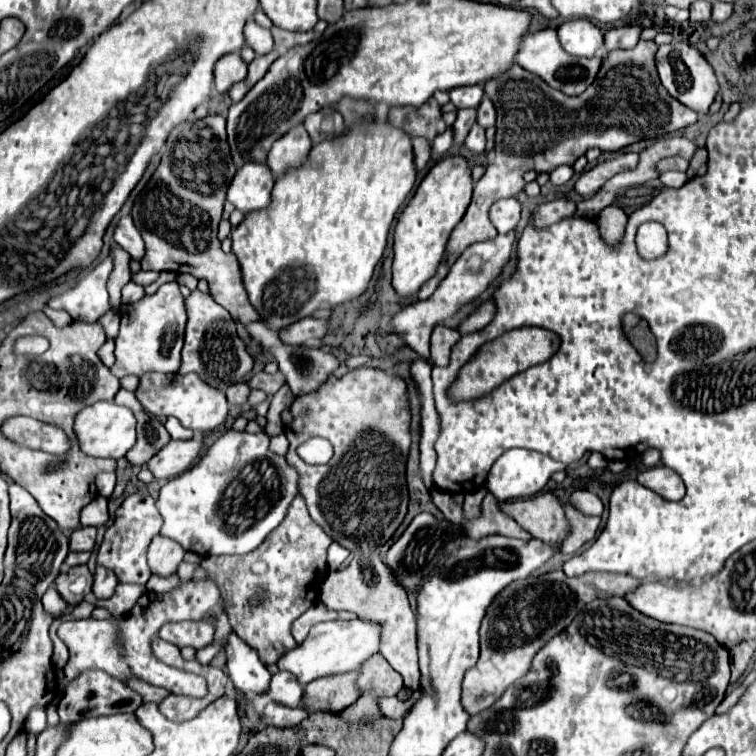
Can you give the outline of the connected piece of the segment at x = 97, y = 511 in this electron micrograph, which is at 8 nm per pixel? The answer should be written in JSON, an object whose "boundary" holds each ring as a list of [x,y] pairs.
{"boundary":[[[95,497],[85,509],[81,509],[81,525],[83,527],[101,527],[109,519],[107,511],[107,499],[105,497]]]}

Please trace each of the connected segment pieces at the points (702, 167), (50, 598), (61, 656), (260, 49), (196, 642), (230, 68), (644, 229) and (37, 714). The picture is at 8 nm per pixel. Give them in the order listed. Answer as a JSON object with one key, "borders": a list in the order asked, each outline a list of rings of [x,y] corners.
{"borders":[[[[699,149],[695,153],[695,157],[691,159],[691,163],[689,163],[687,175],[695,177],[695,175],[703,175],[705,171],[707,171],[707,149]]],[[[51,585],[45,595],[43,595],[43,605],[45,605],[45,611],[47,613],[53,613],[57,619],[61,617],[61,611],[67,607],[67,603],[63,601],[63,597],[57,593],[55,585]]],[[[55,621],[53,625],[51,625],[51,629],[49,629],[49,637],[51,637],[51,641],[53,641],[53,663],[55,663],[55,667],[57,669],[61,669],[61,667],[65,667],[65,663],[67,663],[67,659],[69,659],[69,651],[67,651],[67,647],[65,647],[65,643],[57,637],[57,627],[59,627],[59,623],[61,621]]],[[[253,19],[245,25],[245,43],[247,43],[257,55],[267,55],[269,51],[273,51],[271,31],[259,27]]],[[[167,623],[161,627],[159,637],[181,647],[207,647],[213,643],[213,625],[211,623]]],[[[239,53],[225,55],[215,65],[215,89],[231,89],[247,77],[247,63]]],[[[641,223],[635,241],[643,259],[656,259],[667,251],[667,231],[659,223]]],[[[33,707],[33,709],[31,709],[31,713],[27,715],[25,729],[37,735],[37,733],[41,733],[41,731],[47,727],[45,719],[47,719],[47,717],[45,717],[45,707]]]]}

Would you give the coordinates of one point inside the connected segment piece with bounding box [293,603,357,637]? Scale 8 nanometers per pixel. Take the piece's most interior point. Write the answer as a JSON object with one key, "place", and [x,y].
{"place":[317,613]}

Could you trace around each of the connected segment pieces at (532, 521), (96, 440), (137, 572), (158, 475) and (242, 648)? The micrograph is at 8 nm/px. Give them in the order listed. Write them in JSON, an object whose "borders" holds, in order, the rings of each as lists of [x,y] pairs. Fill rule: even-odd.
{"borders":[[[[539,493],[531,499],[501,501],[499,509],[513,517],[531,537],[537,537],[549,545],[561,543],[567,537],[567,519],[563,507],[553,493]]],[[[97,401],[85,407],[75,417],[75,433],[81,449],[91,457],[125,457],[125,453],[135,445],[135,417],[129,407],[117,405],[115,401]]],[[[137,491],[129,495],[121,507],[115,511],[115,521],[113,525],[105,531],[105,539],[99,547],[97,563],[105,565],[107,569],[113,569],[117,579],[121,583],[141,583],[145,585],[147,579],[151,577],[151,569],[147,565],[147,547],[153,539],[153,535],[159,533],[163,521],[161,513],[157,513],[155,499],[149,493]]],[[[203,439],[189,441],[169,441],[165,449],[161,449],[151,461],[149,469],[157,481],[173,479],[185,471],[189,471],[201,457],[205,443]]],[[[231,633],[229,643],[225,645],[225,653],[227,653],[227,675],[239,693],[243,695],[267,693],[271,673],[261,663],[255,649],[251,649],[247,643],[237,639],[235,633]]]]}

